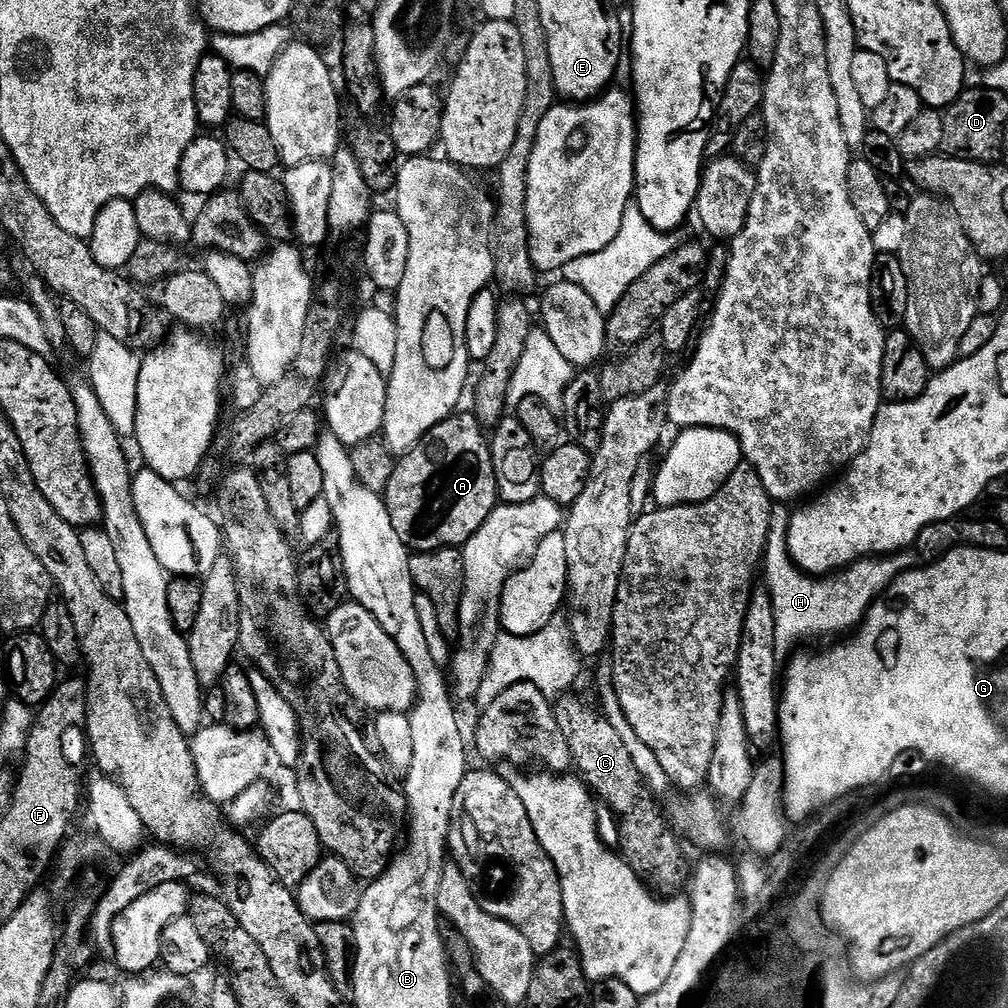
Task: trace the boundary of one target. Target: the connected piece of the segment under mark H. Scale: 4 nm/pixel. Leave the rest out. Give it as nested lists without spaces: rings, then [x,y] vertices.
[[[773,507],[768,548],[764,551],[762,561],[762,576],[763,579],[764,576],[768,579],[766,587],[774,608],[776,651],[780,654],[788,651],[791,653],[795,644],[800,644],[811,636],[840,638],[859,628],[864,623],[864,616],[872,609],[872,604],[887,593],[892,581],[918,564],[917,557],[905,550],[890,556],[858,560],[827,578],[809,576],[793,564],[792,557],[788,554],[790,512],[784,508],[787,507]]]

